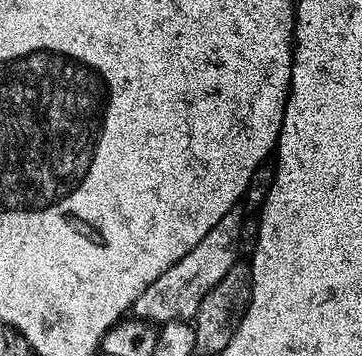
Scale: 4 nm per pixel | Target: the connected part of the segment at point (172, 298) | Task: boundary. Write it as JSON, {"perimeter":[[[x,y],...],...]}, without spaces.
{"perimeter":[[[235,211],[224,215],[180,263],[172,263],[156,283],[152,283],[144,291],[140,291],[140,299],[136,299],[132,310],[133,316],[140,321],[149,321],[151,323],[165,323],[167,321],[190,321],[197,313],[204,295],[228,275],[228,271],[239,260],[240,254],[237,247],[237,239],[240,235],[240,227],[244,220],[243,214]]]}

